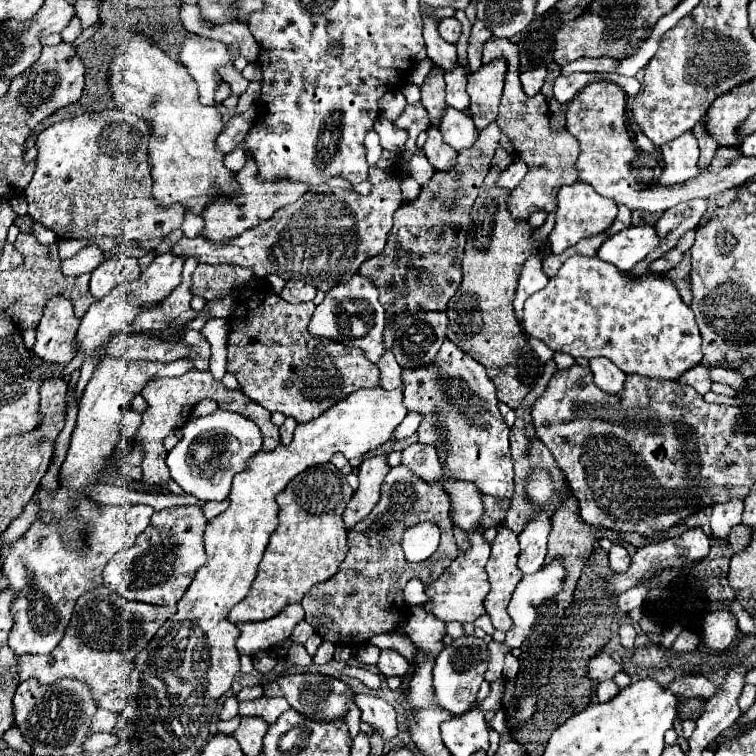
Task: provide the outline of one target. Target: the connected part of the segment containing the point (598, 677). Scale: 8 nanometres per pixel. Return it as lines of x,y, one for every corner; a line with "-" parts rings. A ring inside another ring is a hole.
599,651
595,653
593,657
589,657
587,661
587,673
593,681
603,681
603,679
609,679
613,677
617,671
621,671
623,667
619,663
615,663
605,651

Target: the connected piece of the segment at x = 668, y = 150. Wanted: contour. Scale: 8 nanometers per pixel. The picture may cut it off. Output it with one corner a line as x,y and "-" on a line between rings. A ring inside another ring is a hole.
691,131
661,145
661,155
665,161
663,173
657,181
649,181
649,185
677,185
697,175
699,145

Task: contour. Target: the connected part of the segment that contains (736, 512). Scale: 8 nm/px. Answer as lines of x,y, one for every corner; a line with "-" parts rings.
737,497
733,501
713,505
713,511
709,515
713,537
725,539
729,535
731,527
741,521
741,513
743,513
743,501

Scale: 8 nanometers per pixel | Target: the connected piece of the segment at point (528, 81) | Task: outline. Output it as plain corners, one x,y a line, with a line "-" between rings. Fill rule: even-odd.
529,67
521,73
521,85
523,85
523,91
533,97
539,93
543,81
545,81
545,75
547,75
547,69
545,67

